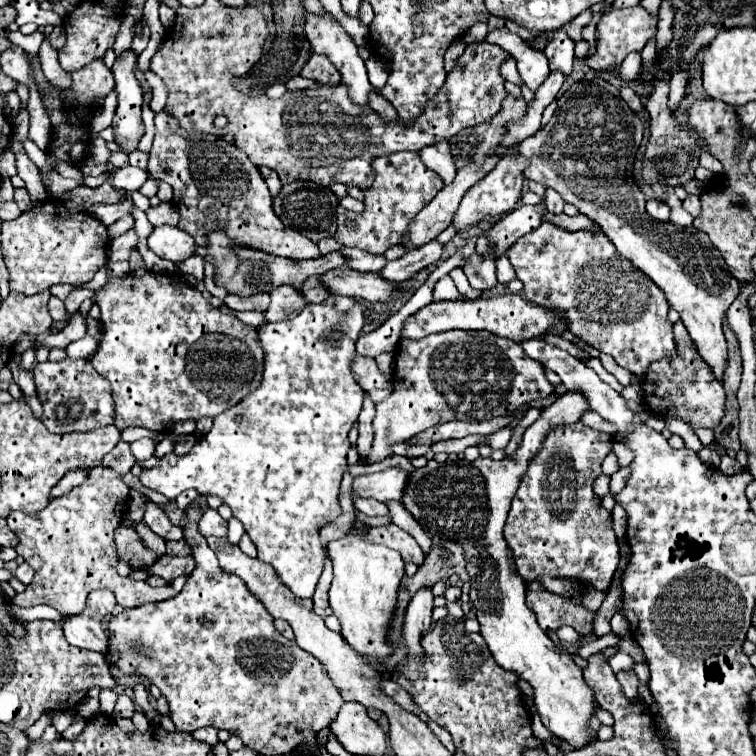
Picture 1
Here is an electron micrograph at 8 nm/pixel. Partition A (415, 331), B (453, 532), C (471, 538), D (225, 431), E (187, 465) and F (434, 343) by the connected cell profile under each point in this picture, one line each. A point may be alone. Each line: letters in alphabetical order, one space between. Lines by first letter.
A
B C
D E
F

